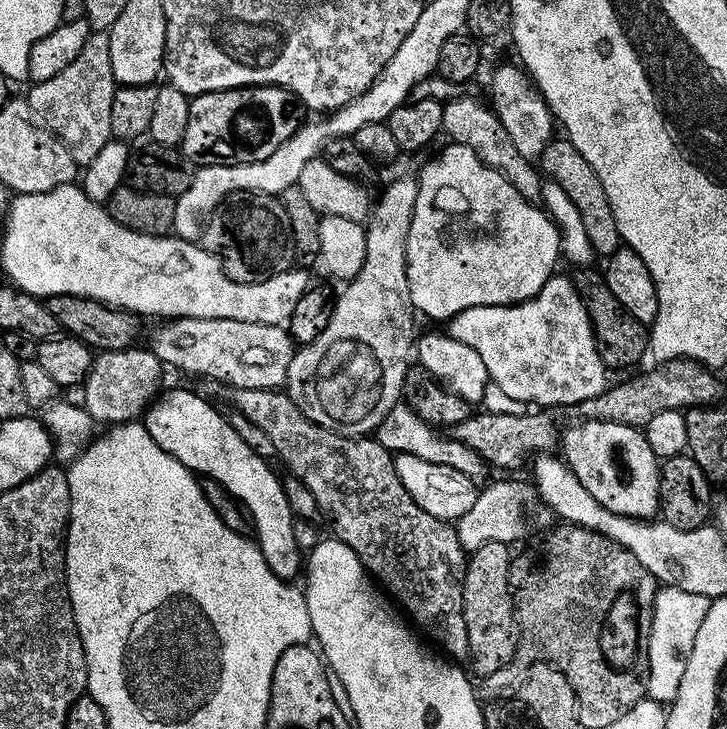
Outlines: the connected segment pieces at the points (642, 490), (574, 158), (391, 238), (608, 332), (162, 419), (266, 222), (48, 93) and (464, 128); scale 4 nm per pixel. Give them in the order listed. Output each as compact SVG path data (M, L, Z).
M586 420L583 422L572 422L568 429L563 429L558 444L562 451L562 459L568 468L590 490L590 495L598 498L598 502L606 510L623 516L634 516L637 518L652 518L660 510L660 466L661 461L650 450L650 442L646 442L643 431L631 428L618 422L602 422L601 420Z
M553 138L538 157L538 168L551 183L562 186L566 190L566 198L578 206L578 214L582 214L582 222L586 226L586 234L592 243L592 251L597 257L609 258L622 247L618 234L618 222L614 222L614 210L610 210L610 198L606 198L606 190L602 190L602 182L598 182L598 174L594 174L594 166L574 150L567 138Z
M415 175L400 176L384 188L380 201L371 205L366 221L366 262L353 280L347 281L335 297L330 322L314 342L297 347L292 354L286 391L288 397L306 414L310 422L339 436L367 437L375 433L392 407L401 399L404 379L414 356L418 331L412 321L413 309L408 299L406 278L406 242L410 222L414 218L414 202L418 198L418 180Z
M580 270L577 276L574 276L574 283L580 297L584 299L584 305L588 311L588 317L594 330L596 339L596 349L602 358L604 367L609 370L615 368L628 368L631 364L639 362L650 348L649 329L637 318L632 317L627 310L623 308L614 298L613 291L604 281L603 271L588 272L592 270Z
M184 388L173 392L161 391L148 405L143 417L144 429L178 462L182 462L194 474L217 480L237 501L242 502L254 529L254 539L266 558L266 566L274 570L279 580L295 581L302 572L302 551L295 542L297 521L286 502L286 494L281 477L272 473L273 465L263 460L236 431L229 426L223 415L219 416L206 401Z
M231 192L215 205L216 208L203 221L202 246L207 252L213 252L220 259L220 265L231 280L239 284L260 284L264 280L274 278L283 272L293 271L297 263L296 243L290 230L290 218L286 218L286 210L276 196L267 196L265 192Z
M89 31L86 46L82 46L78 58L74 58L74 62L70 62L66 70L54 74L54 78L37 80L31 86L33 88L26 93L26 99L33 117L68 147L68 152L77 165L88 165L98 155L98 150L102 150L102 146L106 146L106 142L113 139L110 118L118 85L110 66L110 38L107 32Z
M459 94L447 101L442 110L442 132L445 137L449 136L447 139L451 143L474 150L476 157L498 174L502 174L502 178L506 178L506 182L510 182L510 186L514 186L514 190L518 190L522 198L533 202L541 199L542 176L537 165L529 157L518 154L514 138L506 134L506 126L502 126L502 122L485 101L483 104L482 101L465 94Z

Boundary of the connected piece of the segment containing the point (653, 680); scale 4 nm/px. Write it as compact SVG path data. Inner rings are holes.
M664 586L657 591L652 610L650 638L648 639L647 699L671 702L678 694L678 682L682 682L682 674L686 671L686 658L694 646L694 638L698 635L698 626L702 626L702 618L706 618L709 603L709 597L702 594L690 594L686 590Z

